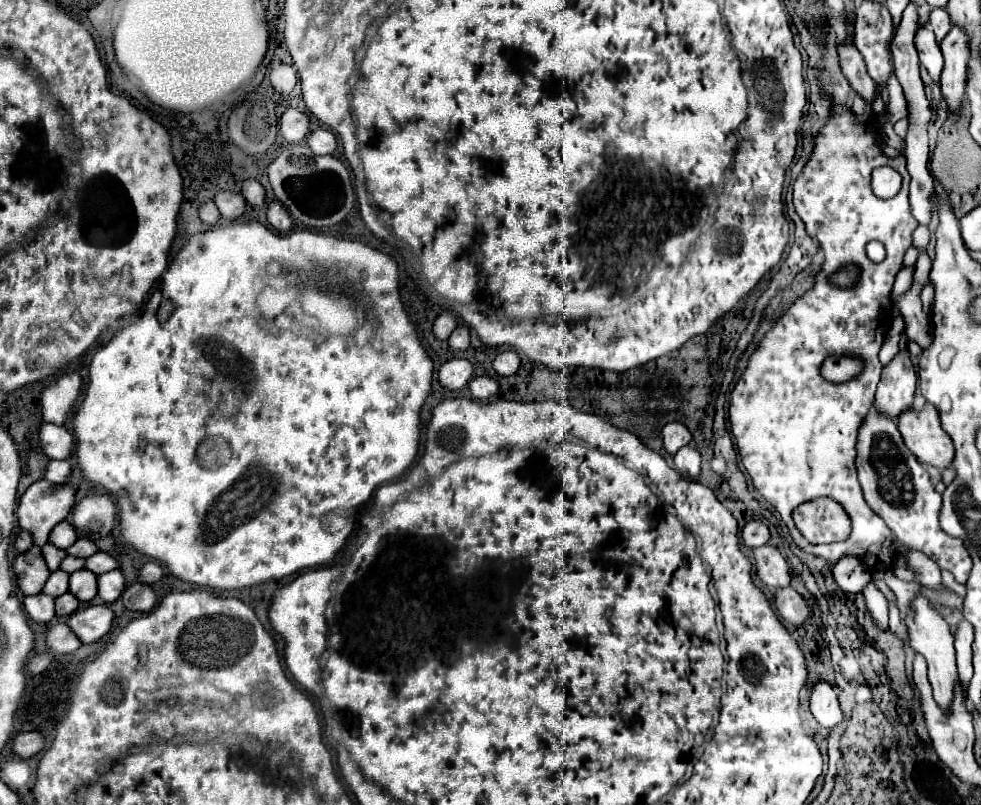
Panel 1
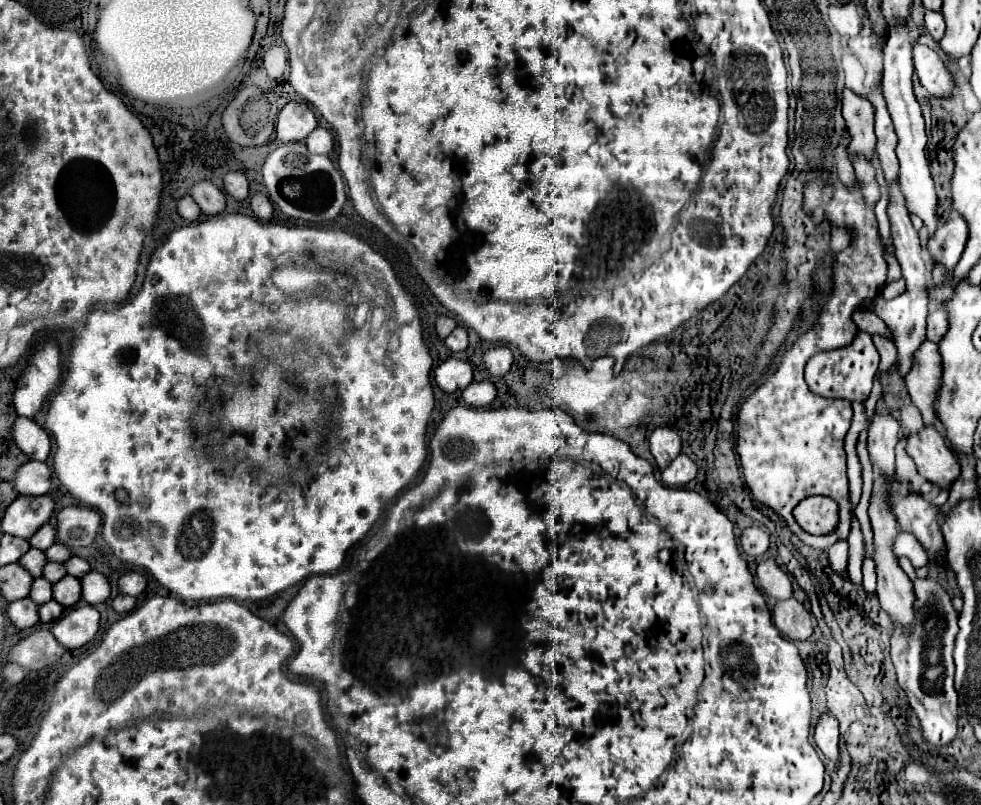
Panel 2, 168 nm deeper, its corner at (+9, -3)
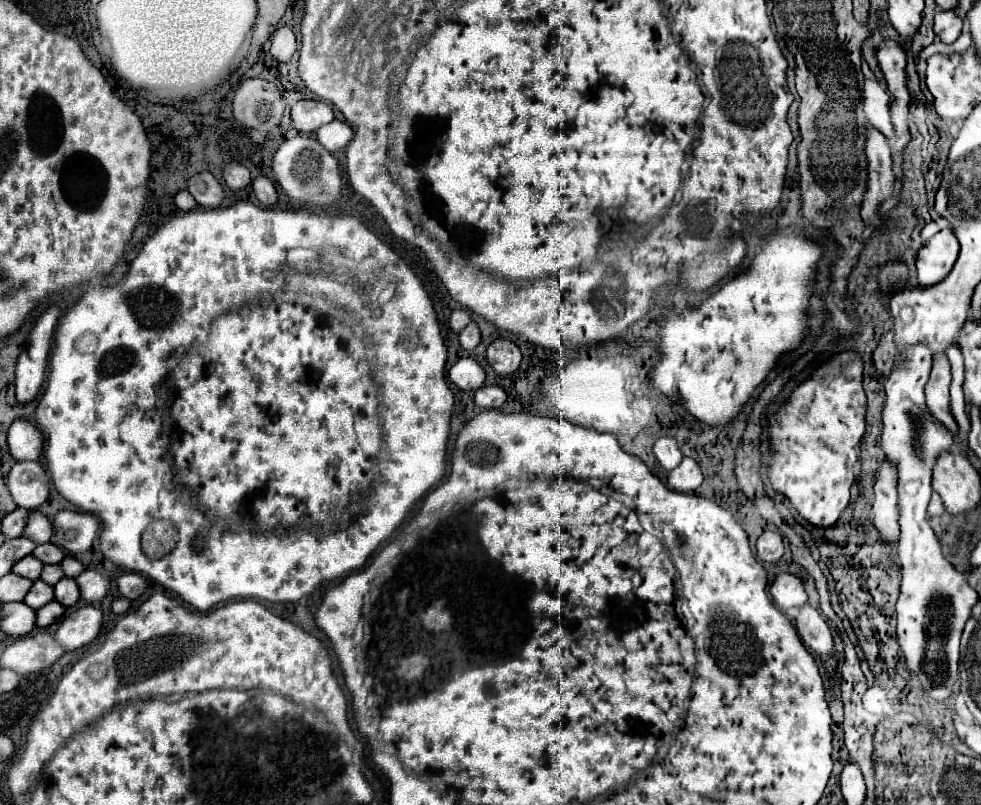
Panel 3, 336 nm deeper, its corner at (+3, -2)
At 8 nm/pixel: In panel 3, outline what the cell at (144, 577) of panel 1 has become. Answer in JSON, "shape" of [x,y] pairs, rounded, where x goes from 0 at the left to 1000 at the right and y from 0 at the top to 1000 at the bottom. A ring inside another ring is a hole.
{"shape":[[[126,712],[122,719],[120,719],[120,734],[124,742],[137,747],[141,744],[149,732],[149,719],[141,712]]]}

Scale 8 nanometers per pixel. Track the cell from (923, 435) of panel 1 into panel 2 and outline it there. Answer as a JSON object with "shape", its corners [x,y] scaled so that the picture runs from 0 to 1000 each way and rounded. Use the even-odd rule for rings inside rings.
{"shape":[[[952,527],[942,529],[936,539],[924,542],[922,559],[932,571],[936,586],[954,604],[966,606],[979,591],[979,576]]]}

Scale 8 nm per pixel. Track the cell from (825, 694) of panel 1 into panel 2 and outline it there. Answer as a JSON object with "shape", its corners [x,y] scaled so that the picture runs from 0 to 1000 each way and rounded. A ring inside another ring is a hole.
{"shape":[[[840,884],[834,889],[830,902],[830,919],[840,939],[848,942],[850,947],[854,944],[854,894],[850,887]]]}

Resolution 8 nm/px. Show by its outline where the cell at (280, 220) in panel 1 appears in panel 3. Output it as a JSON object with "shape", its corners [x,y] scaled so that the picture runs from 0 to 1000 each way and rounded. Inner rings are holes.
{"shape":[[[261,220],[259,227],[257,227],[257,235],[259,235],[259,242],[263,245],[263,250],[269,255],[269,257],[277,257],[281,255],[281,230],[277,222],[273,220]]]}

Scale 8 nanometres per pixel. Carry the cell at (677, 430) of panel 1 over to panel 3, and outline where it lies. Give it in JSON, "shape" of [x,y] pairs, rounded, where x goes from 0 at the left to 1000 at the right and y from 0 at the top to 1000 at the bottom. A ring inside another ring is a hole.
{"shape":[[[673,543],[669,550],[667,550],[667,565],[671,570],[671,575],[683,585],[687,583],[693,573],[695,573],[695,563],[691,558],[691,550],[687,543]]]}

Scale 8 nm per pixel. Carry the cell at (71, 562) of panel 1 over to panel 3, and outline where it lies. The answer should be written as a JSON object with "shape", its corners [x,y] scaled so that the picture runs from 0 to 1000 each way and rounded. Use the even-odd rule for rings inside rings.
{"shape":[[[45,702],[43,714],[41,714],[41,719],[43,719],[45,724],[49,724],[49,727],[57,727],[63,717],[65,717],[65,714],[63,714],[61,702]]]}

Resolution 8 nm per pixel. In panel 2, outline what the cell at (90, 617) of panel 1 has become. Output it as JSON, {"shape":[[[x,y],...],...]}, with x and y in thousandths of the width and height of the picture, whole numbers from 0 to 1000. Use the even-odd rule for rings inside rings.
{"shape":[[[92,750],[80,753],[55,773],[53,788],[69,807],[84,805],[98,790],[100,773],[102,773],[102,763],[96,753]]]}

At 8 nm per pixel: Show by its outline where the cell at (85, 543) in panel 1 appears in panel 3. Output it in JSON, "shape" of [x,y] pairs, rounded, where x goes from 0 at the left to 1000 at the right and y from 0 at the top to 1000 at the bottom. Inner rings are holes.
{"shape":[[[43,675],[43,677],[37,677],[37,682],[33,684],[33,689],[37,694],[41,694],[43,699],[61,699],[67,689],[61,680],[57,680],[55,675]]]}

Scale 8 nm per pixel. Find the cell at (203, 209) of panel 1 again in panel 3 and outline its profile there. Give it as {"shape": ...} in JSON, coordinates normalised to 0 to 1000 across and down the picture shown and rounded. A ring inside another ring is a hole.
{"shape":[[[186,235],[186,237],[181,237],[181,240],[177,242],[177,252],[179,252],[179,257],[186,260],[186,262],[196,262],[196,260],[200,260],[198,245],[196,245],[190,235]]]}

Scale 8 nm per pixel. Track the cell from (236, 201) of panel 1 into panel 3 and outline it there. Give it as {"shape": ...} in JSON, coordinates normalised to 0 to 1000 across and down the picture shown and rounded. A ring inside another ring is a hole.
{"shape":[[[206,212],[206,215],[196,217],[192,222],[192,237],[200,247],[200,252],[204,257],[210,257],[210,260],[222,257],[226,252],[226,245],[228,245],[226,230],[222,227],[222,222],[214,212]]]}

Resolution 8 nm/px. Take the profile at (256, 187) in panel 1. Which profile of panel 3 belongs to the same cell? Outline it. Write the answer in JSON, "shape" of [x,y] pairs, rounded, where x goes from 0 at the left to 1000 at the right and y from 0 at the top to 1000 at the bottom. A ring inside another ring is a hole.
{"shape":[[[230,202],[228,207],[226,207],[226,220],[228,220],[228,225],[230,225],[230,230],[236,235],[236,237],[241,237],[241,235],[249,235],[251,230],[255,230],[255,212],[249,207],[249,205],[245,205],[245,202]]]}

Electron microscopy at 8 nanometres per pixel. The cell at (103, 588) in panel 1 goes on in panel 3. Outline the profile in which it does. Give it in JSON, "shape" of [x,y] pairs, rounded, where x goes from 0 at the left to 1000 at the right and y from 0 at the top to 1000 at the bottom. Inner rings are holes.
{"shape":[[[94,707],[84,709],[77,717],[77,724],[82,729],[82,742],[90,749],[102,749],[110,737],[110,722],[100,709]]]}

